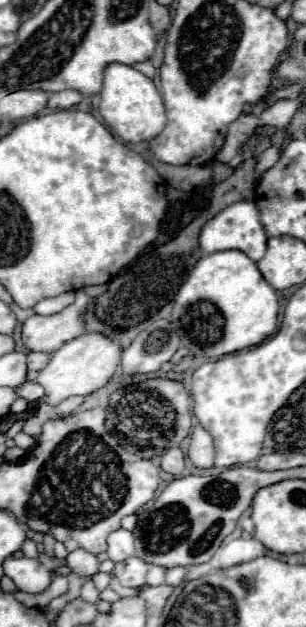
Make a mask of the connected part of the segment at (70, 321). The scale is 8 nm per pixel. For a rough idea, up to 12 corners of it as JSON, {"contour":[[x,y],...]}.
{"contour":[[89,296],[53,316],[33,314],[23,322],[27,352],[57,352],[85,334]]}

